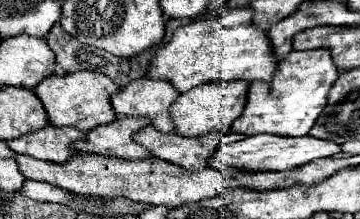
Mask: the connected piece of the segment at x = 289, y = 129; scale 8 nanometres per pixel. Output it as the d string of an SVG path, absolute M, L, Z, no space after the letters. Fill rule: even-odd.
M309 50L309 52L291 52L287 58L283 58L277 64L275 76L269 84L267 90L267 82L253 82L249 84L249 92L247 92L247 104L243 114L233 122L231 132L237 134L245 134L245 136L253 136L253 134L275 134L275 136L307 136L309 130L313 128L313 122L317 120L317 116L323 112L325 104L327 104L327 92L333 86L333 82L337 80L339 70L337 66L333 66L333 58L329 58L329 50Z

